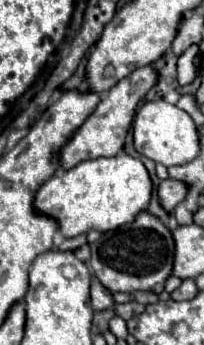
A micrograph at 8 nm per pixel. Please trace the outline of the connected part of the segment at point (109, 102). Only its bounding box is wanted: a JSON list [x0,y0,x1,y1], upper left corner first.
[62,64,158,170]

